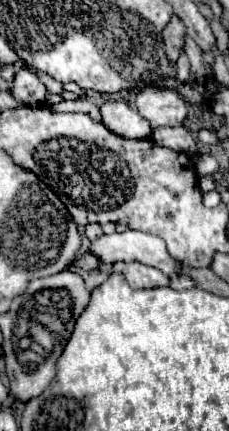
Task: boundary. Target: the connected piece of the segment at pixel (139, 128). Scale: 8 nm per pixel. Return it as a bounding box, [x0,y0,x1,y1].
[102,101,152,139]

